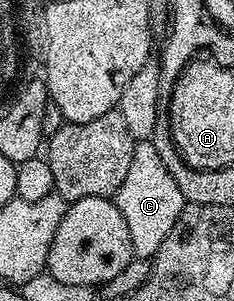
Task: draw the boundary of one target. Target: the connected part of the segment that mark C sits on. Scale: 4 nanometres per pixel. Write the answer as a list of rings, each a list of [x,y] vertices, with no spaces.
[[[140,141],[136,144],[133,162],[116,193],[115,202],[129,227],[132,254],[136,258],[152,258],[175,226],[185,202],[180,187],[174,182],[165,163],[158,158],[151,141]]]

